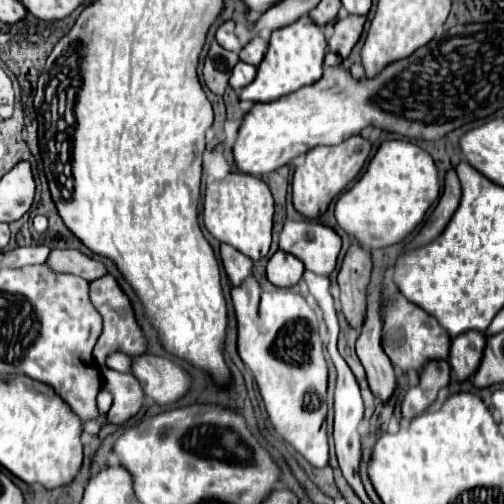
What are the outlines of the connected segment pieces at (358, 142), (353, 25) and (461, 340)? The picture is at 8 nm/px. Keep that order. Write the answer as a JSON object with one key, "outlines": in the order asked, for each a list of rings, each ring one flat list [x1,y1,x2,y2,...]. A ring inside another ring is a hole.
{"outlines":[[[355,135,341,145,335,147,315,147,305,155,305,163,299,165,293,173,293,207,307,219,319,219,329,203,359,175,369,155,371,143,365,141,361,135]],[[349,15,345,19,339,19,335,23,335,33,329,39,329,49,333,53,341,55,343,59,347,59,351,49,355,47,355,43,361,37,365,21,367,21,367,17,361,17,361,15]],[[467,331,453,339,449,363,459,381,465,381,477,371,483,359,483,349,485,349,485,335,479,331]]]}

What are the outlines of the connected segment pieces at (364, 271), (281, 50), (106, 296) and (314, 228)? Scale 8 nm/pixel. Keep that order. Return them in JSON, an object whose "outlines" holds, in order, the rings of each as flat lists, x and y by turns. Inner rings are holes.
{"outlines":[[[353,243,343,259,337,283,341,287,341,311,353,329,365,323,365,297,371,275,371,253]],[[311,17,297,19,295,23,277,29,269,39,269,49,265,53,263,63,259,65,257,77,251,85,247,85,239,97,249,101,275,101,287,93,293,93,305,85,313,85,321,79,321,67,325,57,325,35,319,25,311,21]],[[103,275,95,281,91,281,91,301,95,303,95,309,103,315,103,333,93,349,93,357,99,365,105,365,107,357,115,351,121,351,131,357,143,355,147,351,147,337,135,319,135,309,113,275]],[[285,221,279,241,281,251,295,255,305,269,329,277,337,265,341,237,317,221]]]}

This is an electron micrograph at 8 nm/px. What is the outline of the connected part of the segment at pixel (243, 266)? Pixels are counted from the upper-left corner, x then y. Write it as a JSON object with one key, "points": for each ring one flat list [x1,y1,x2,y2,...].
{"points":[[227,243,221,245,221,261,223,261,225,273,233,285,241,283,245,277,251,275,251,259,247,259,247,255,243,255,241,251,237,251,235,247,231,247]]}

